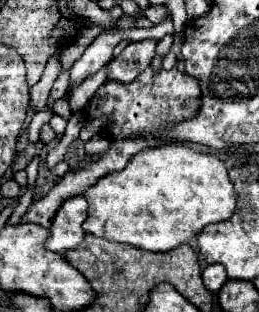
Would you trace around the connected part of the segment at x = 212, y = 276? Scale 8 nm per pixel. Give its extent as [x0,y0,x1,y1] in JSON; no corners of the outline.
[203,264,227,294]

